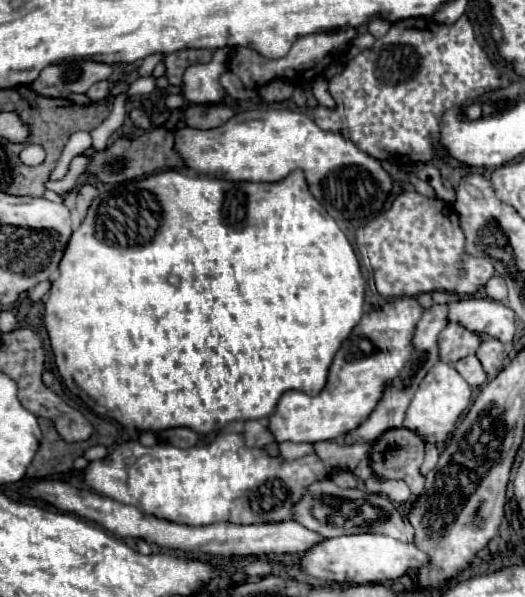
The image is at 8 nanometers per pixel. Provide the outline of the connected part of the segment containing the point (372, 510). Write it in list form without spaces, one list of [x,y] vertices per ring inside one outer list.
[[[331,479],[313,483],[309,487],[309,493],[293,507],[293,513],[295,513],[295,521],[319,533],[321,537],[337,537],[337,535],[353,535],[353,533],[383,533],[403,543],[413,541],[413,527],[403,521],[395,505],[385,495],[367,493],[363,489],[339,489]]]

